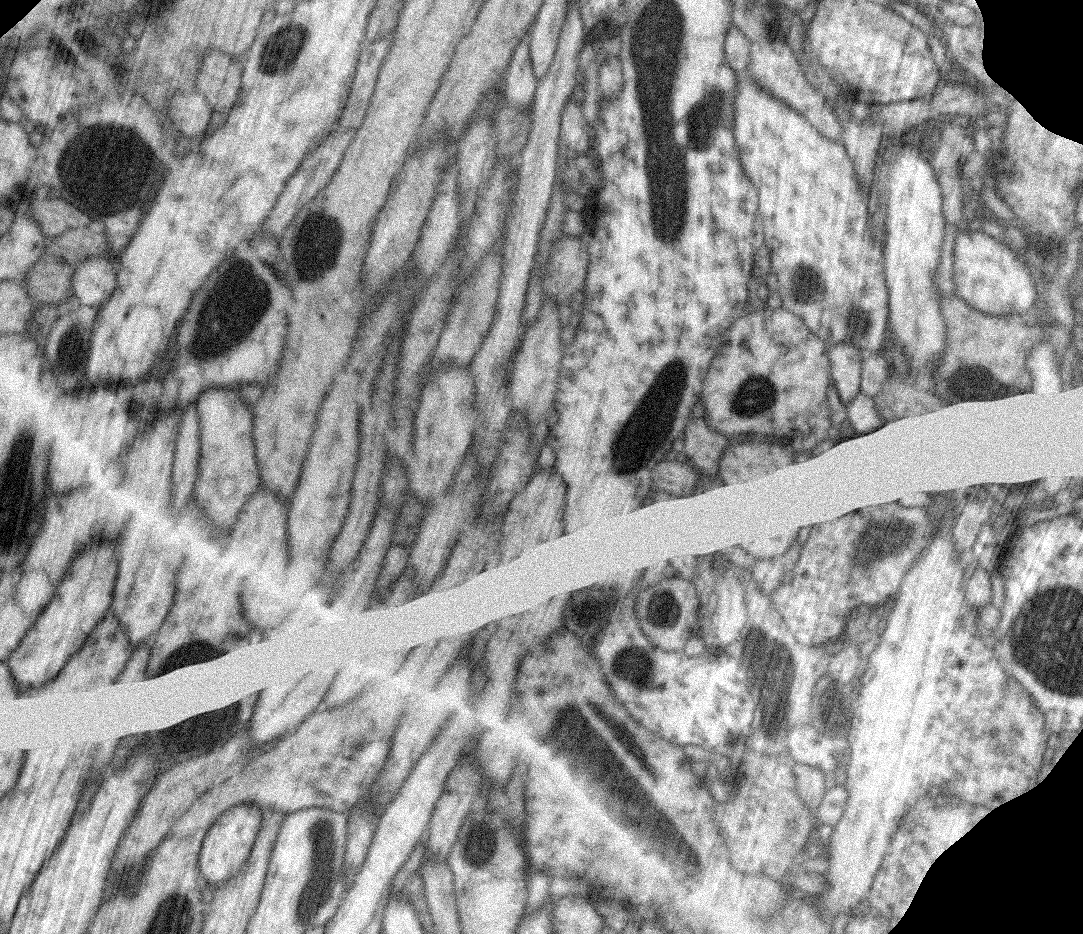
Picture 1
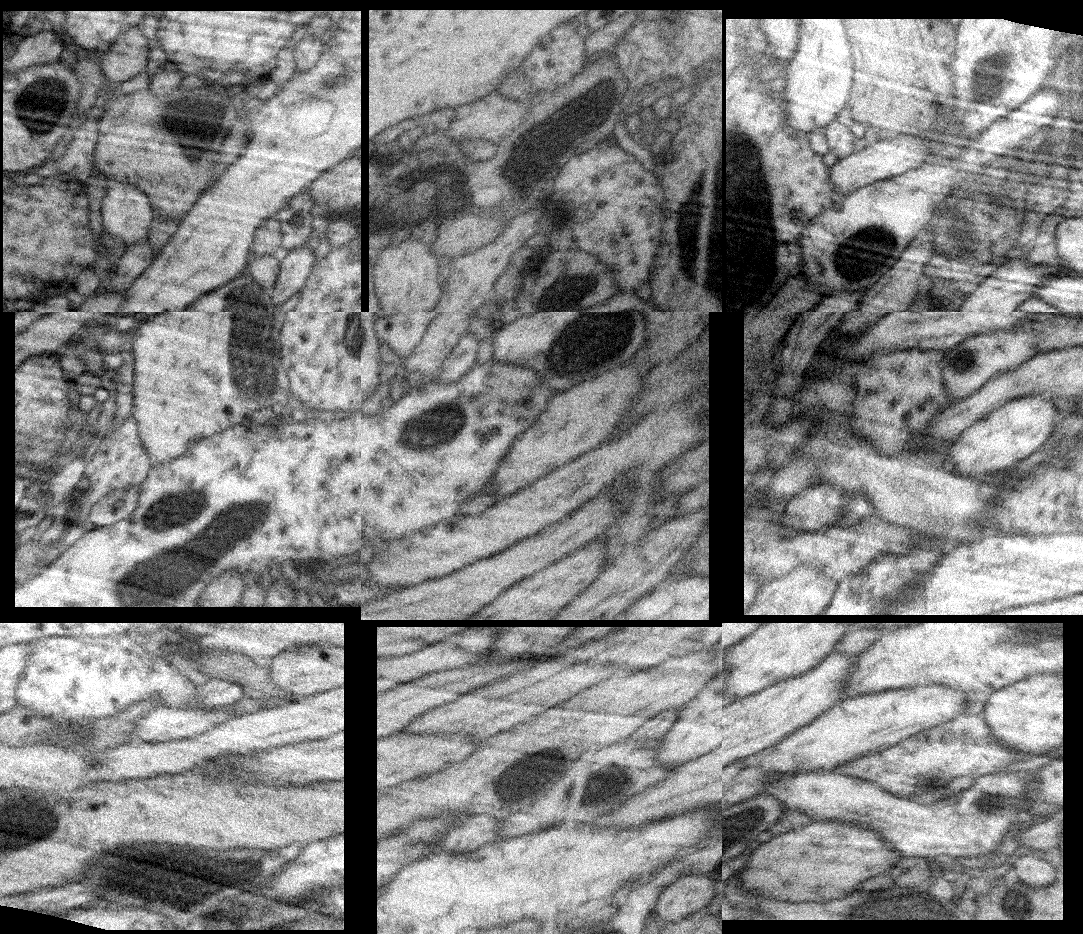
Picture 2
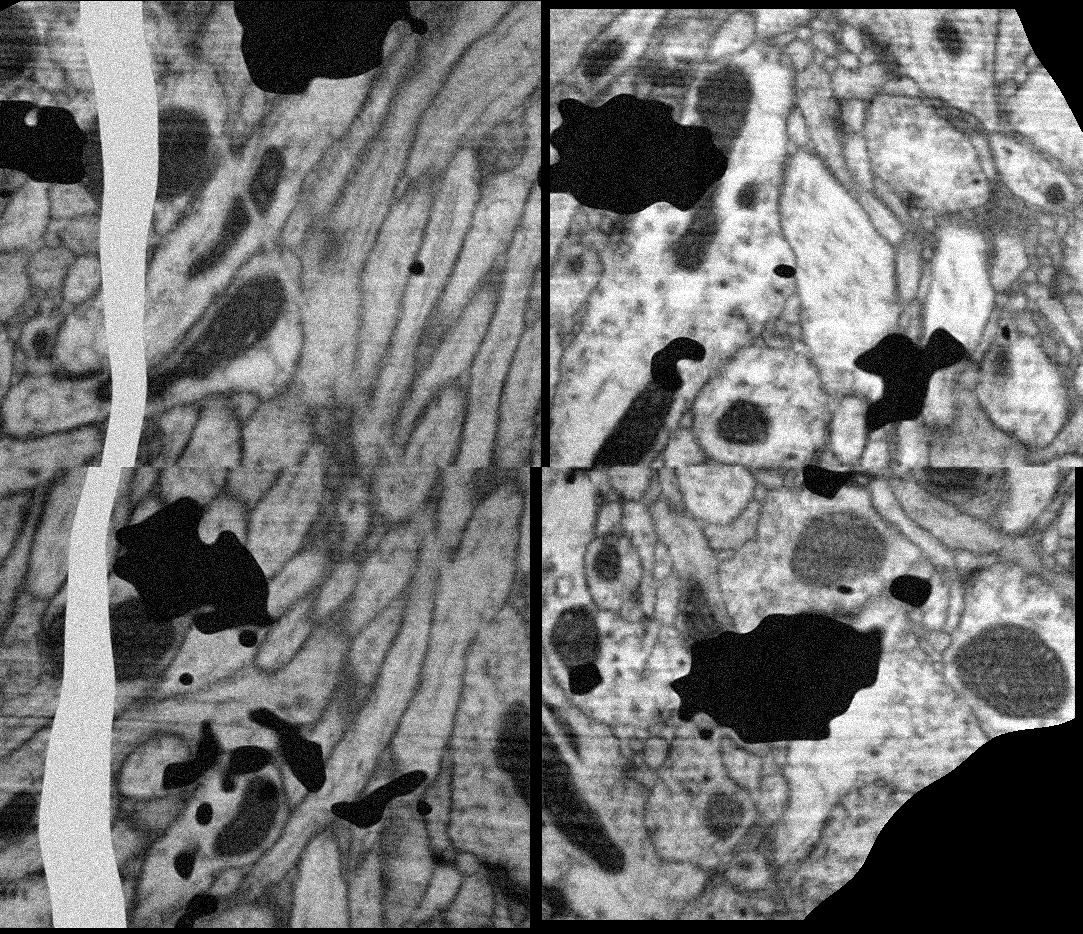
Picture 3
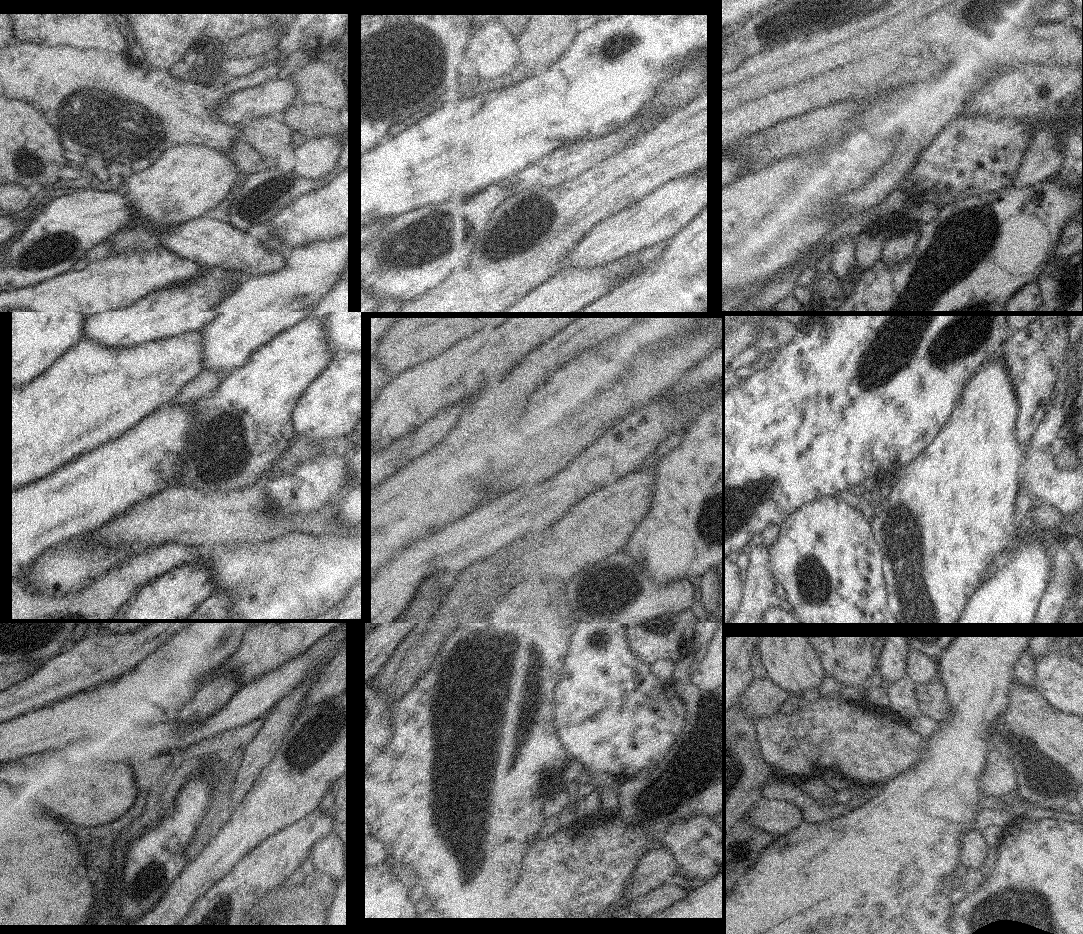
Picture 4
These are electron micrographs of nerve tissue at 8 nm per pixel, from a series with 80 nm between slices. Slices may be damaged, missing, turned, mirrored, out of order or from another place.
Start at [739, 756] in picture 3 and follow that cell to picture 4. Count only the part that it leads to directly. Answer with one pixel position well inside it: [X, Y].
[658, 869]

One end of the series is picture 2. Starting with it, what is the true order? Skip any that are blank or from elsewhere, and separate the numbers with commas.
2, 4, 1, 3

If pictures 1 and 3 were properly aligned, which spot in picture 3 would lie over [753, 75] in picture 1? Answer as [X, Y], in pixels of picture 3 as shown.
[814, 162]

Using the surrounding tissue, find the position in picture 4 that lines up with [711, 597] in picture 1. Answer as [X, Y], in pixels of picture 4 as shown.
[709, 637]

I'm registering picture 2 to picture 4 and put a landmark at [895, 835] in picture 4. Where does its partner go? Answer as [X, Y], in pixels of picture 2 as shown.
[382, 87]

